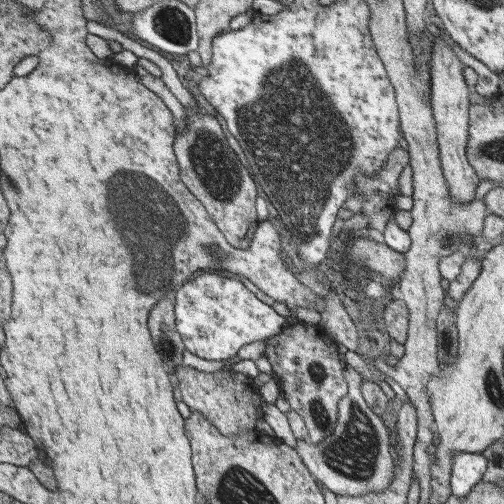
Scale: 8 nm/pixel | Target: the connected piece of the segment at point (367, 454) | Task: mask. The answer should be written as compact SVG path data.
M351 366L349 368L348 395L342 396L337 405L338 417L334 428L317 444L296 438L295 450L301 454L303 464L309 468L309 472L312 472L316 479L321 481L322 486L335 495L359 496L366 492L383 492L389 486L394 475L394 457L387 417L379 417L366 405L360 391L363 379Z

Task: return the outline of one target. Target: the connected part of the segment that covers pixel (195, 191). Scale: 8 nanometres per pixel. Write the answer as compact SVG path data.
M197 108L197 112L185 109L188 112L187 126L181 128L173 143L176 160L180 165L180 179L189 193L208 209L209 216L225 235L225 240L233 248L247 249L258 223L255 214L255 184L249 178L247 168L241 165L239 158L227 144L217 120L204 109Z

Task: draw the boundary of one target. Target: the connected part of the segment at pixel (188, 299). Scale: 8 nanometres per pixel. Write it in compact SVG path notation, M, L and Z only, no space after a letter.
M199 272L174 291L174 321L184 350L205 360L233 358L245 344L265 341L279 334L285 322L235 278Z

